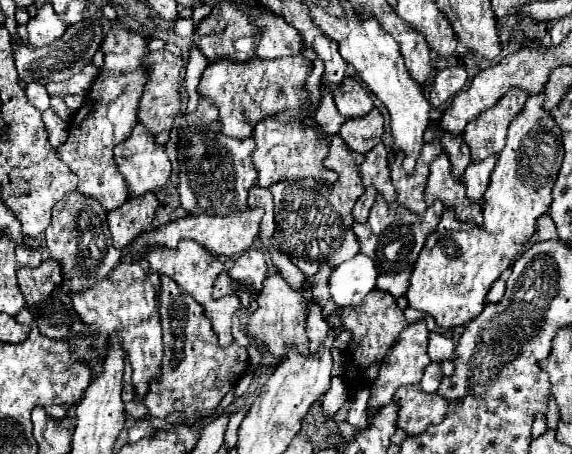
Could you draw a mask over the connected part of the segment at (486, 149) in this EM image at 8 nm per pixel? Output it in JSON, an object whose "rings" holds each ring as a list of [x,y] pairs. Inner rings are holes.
{"rings":[[[510,90],[510,94],[502,96],[502,102],[498,102],[498,106],[484,110],[478,114],[478,118],[466,124],[464,140],[470,146],[474,162],[500,154],[506,144],[508,124],[522,110],[526,98],[526,90]]]}

